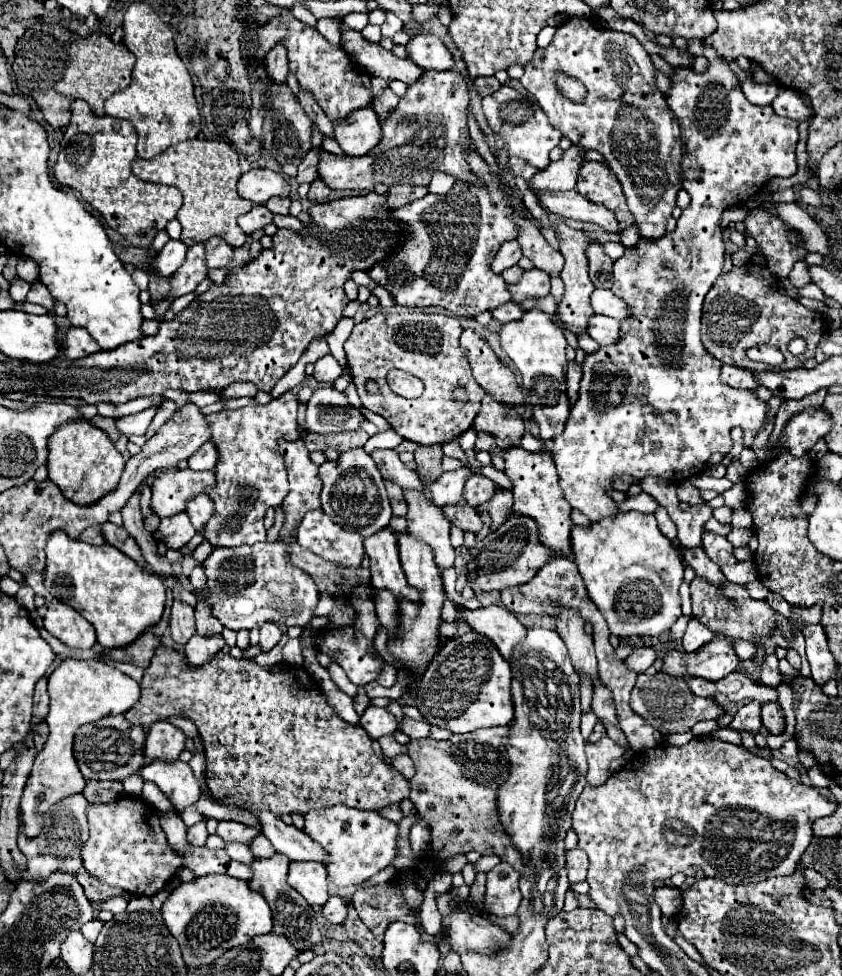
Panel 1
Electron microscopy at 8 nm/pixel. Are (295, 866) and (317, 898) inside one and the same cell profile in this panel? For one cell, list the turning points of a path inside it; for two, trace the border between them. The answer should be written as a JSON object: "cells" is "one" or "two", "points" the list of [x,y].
{"cells":"one","points":[[305,883]]}

